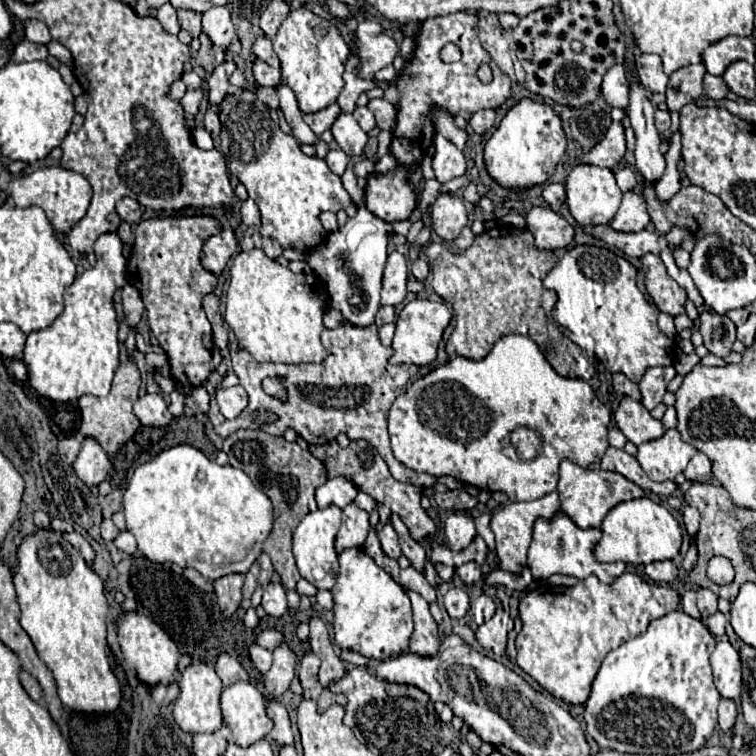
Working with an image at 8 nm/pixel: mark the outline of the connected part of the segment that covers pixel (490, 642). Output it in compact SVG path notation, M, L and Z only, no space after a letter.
M497 609L497 613L493 615L493 619L489 619L487 623L483 623L477 629L477 641L481 643L483 649L493 651L497 657L505 655L505 645L507 645L507 633L513 627L511 617L503 611Z

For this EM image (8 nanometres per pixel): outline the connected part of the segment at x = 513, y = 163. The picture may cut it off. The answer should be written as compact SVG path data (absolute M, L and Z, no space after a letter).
M521 97L501 119L497 131L485 143L485 167L489 175L503 187L523 189L537 183L545 183L559 159L565 153L565 131L559 113L537 99Z

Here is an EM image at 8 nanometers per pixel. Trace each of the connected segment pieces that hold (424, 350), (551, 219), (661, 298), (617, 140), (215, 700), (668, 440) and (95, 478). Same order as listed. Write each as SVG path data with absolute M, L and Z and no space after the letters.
M415 299L403 307L397 317L397 329L393 337L393 355L389 359L391 365L413 363L413 365L429 365L437 357L437 345L443 337L445 327L451 321L451 309L445 303L433 303L429 299Z
M533 207L527 213L527 229L533 233L537 249L567 247L575 235L575 229L567 219L545 207Z
M647 253L641 257L641 271L643 271L643 283L653 297L659 311L665 311L669 315L681 315L685 313L685 301L687 293L683 287L679 287L669 275L659 255Z
M613 108L611 111L612 123L607 135L587 153L583 153L577 161L595 165L595 167L607 167L615 169L625 155L625 129L621 127L625 111L620 108Z
M193 661L181 673L179 687L181 687L181 693L179 693L179 697L177 697L175 705L173 705L175 723L187 733L211 733L211 731L217 731L223 725L221 709L219 709L219 695L221 695L223 685L221 685L221 679L217 677L215 669L201 663L201 661Z
M669 429L663 437L639 445L637 461L653 481L667 481L675 479L695 453L697 449L685 443L677 429Z
M83 437L81 451L73 463L73 469L81 481L85 481L89 487L95 487L97 483L105 481L111 469L111 461L109 455L93 437Z

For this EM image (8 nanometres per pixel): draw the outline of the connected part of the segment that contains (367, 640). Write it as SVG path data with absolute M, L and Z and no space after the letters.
M347 549L339 555L337 583L331 593L335 601L335 643L341 649L357 651L369 659L387 659L409 649L413 621L407 593L361 549Z

